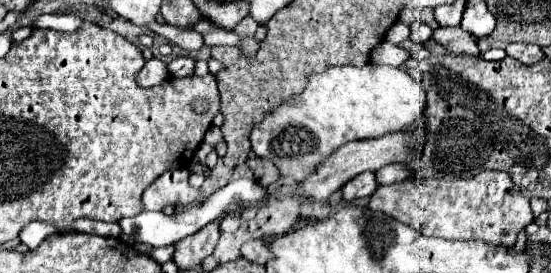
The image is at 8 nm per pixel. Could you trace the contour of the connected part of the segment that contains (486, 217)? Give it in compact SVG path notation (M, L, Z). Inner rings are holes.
M482 171L472 179L428 179L408 177L396 185L380 185L368 203L368 209L382 211L400 223L410 225L420 235L444 239L482 239L490 245L514 245L518 233L532 223L530 201L508 181L506 173Z

